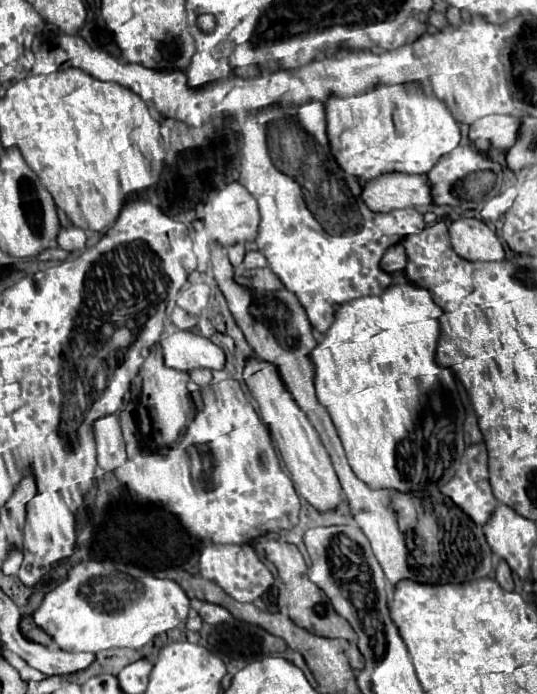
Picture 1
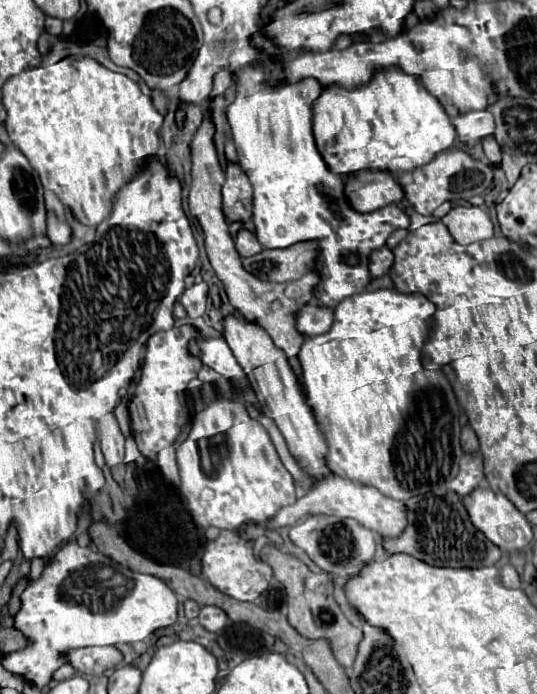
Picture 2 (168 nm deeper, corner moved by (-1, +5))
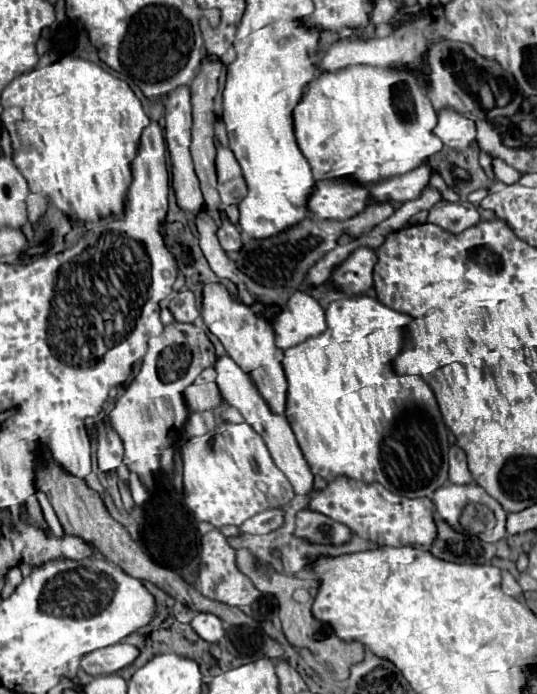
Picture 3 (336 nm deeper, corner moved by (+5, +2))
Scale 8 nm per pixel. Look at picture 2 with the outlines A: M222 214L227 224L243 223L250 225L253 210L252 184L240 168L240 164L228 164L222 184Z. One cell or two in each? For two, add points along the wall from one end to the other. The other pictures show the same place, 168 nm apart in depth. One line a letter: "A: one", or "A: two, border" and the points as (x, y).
A: one

